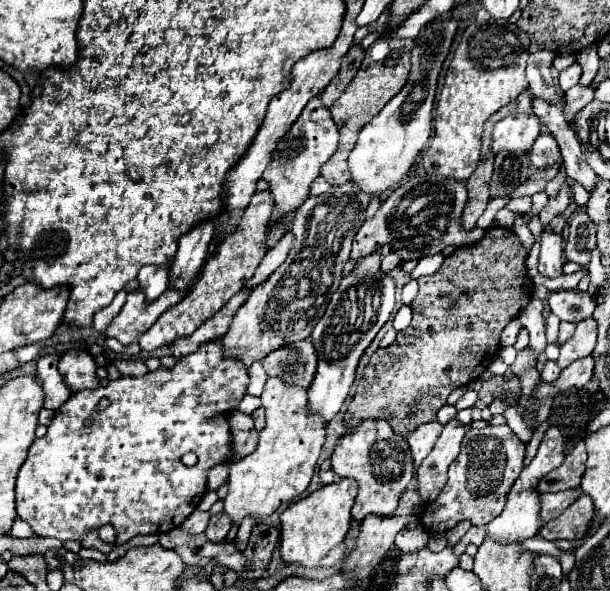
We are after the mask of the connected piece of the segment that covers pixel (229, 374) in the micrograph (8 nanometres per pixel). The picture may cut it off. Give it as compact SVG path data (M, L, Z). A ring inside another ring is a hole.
M212 341L212 343L202 345L196 353L192 353L188 357L182 357L172 369L160 367L158 371L146 373L144 377L120 377L116 381L110 381L106 387L98 387L96 391L72 393L70 399L56 411L52 423L48 425L48 433L42 439L36 439L30 445L28 459L20 467L20 473L18 473L18 479L16 479L16 511L18 511L18 517L22 517L34 529L34 533L40 535L40 537L54 537L54 539L60 539L60 541L70 541L70 539L80 541L82 547L98 549L104 555L108 555L114 545L122 545L122 543L130 541L136 535L154 535L154 533L158 535L160 533L158 529L162 529L166 533L170 529L180 527L182 521L196 509L202 495L206 493L208 469L218 465L218 463L224 463L228 459L228 455L230 455L230 427L228 427L226 417L230 415L230 411L234 411L238 407L238 401L246 395L246 385L248 385L246 367L236 363L234 359L226 359L222 355L220 341ZM102 397L106 397L110 401L110 407L104 409L104 411L96 411L96 405L98 405L98 401ZM86 419L92 421L88 427L84 425ZM188 451L194 451L198 455L198 463L194 467L186 467L182 463L182 455L188 453ZM106 523L110 523L116 529L116 543L114 545L108 545L98 537L98 529L102 525L106 525Z

